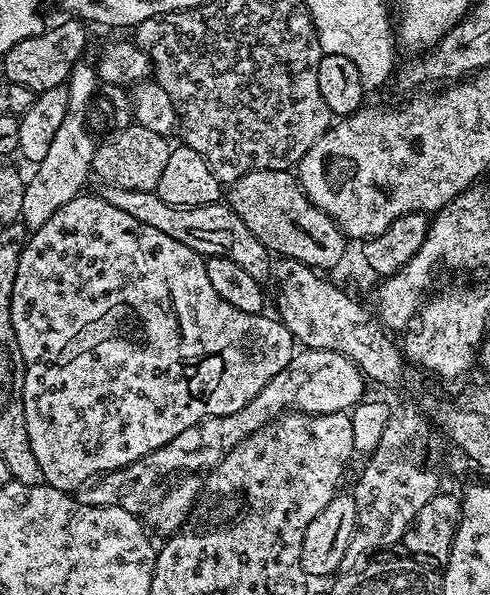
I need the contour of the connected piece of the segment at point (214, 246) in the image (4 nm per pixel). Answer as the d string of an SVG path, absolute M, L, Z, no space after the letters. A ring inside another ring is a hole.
M106 186L104 197L108 204L112 204L112 208L120 208L120 212L128 212L128 216L136 216L136 220L140 220L140 224L152 224L152 228L160 228L160 232L164 232L164 236L172 236L172 240L180 240L180 244L192 248L206 258L232 260L236 264L240 264L240 268L244 268L244 272L248 272L248 276L252 276L261 283L265 283L271 277L271 251L267 250L264 244L260 244L260 240L256 240L256 236L252 236L248 224L244 224L244 220L240 220L240 216L236 216L236 212L232 212L229 205L169 206L164 204L164 200L160 200L160 196L153 190L125 190L119 186Z

